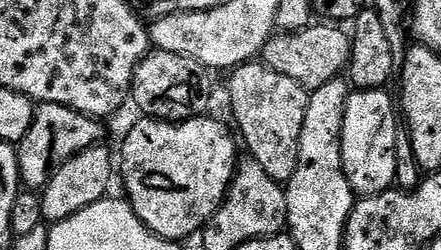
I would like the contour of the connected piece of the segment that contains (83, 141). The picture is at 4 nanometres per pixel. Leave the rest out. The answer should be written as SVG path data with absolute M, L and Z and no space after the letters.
M38 104L34 109L32 126L28 126L26 136L16 145L22 184L30 190L45 188L52 174L68 158L105 141L102 139L106 136L106 128L102 124L105 123L101 119L85 116L62 104Z

